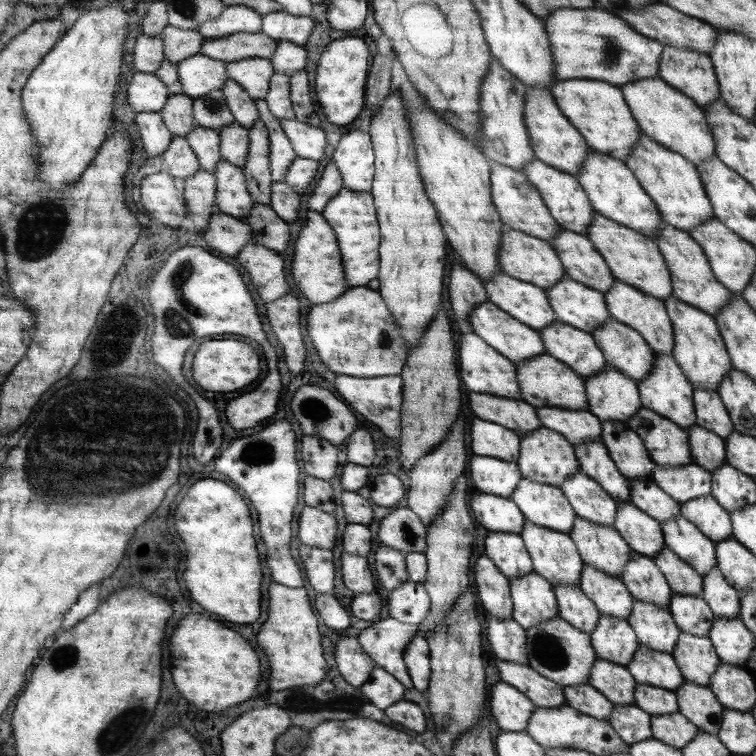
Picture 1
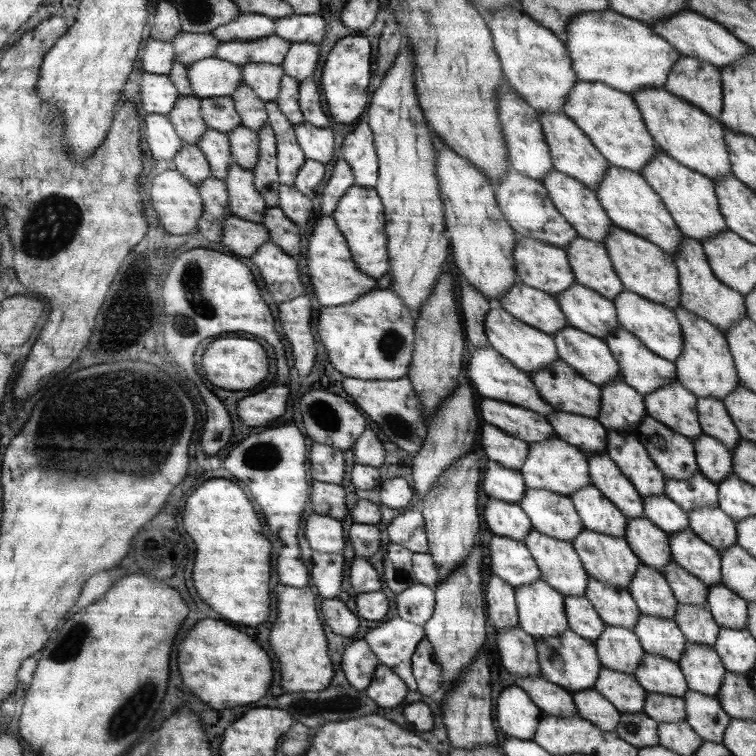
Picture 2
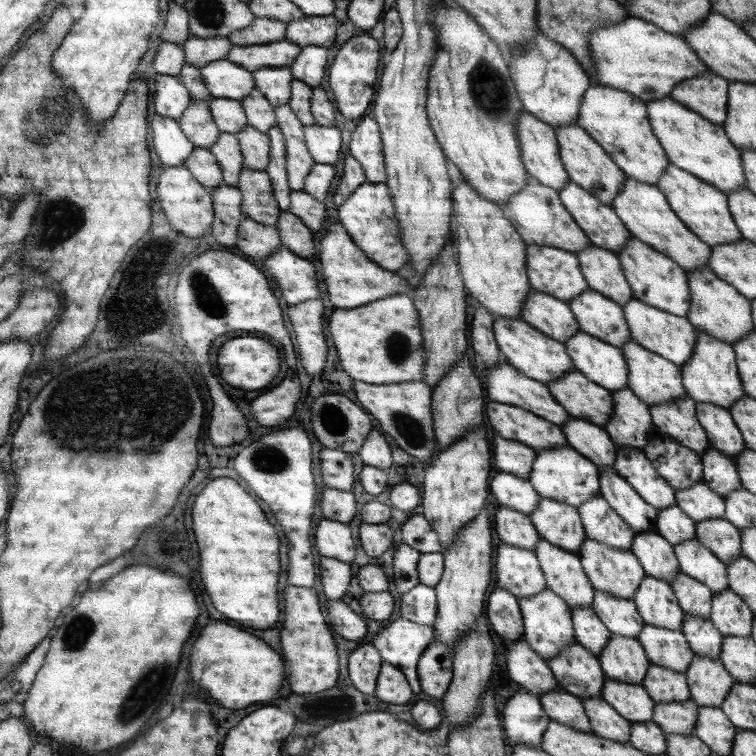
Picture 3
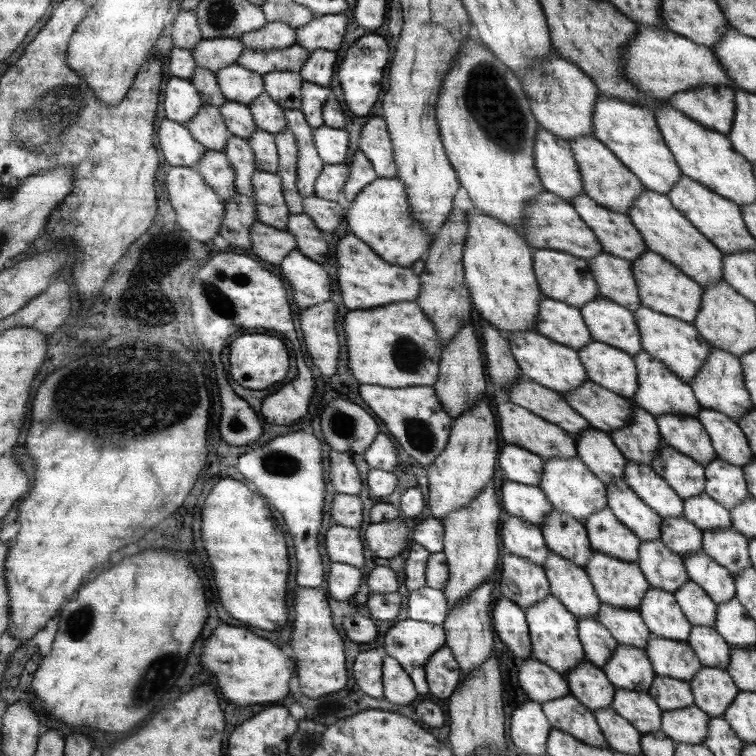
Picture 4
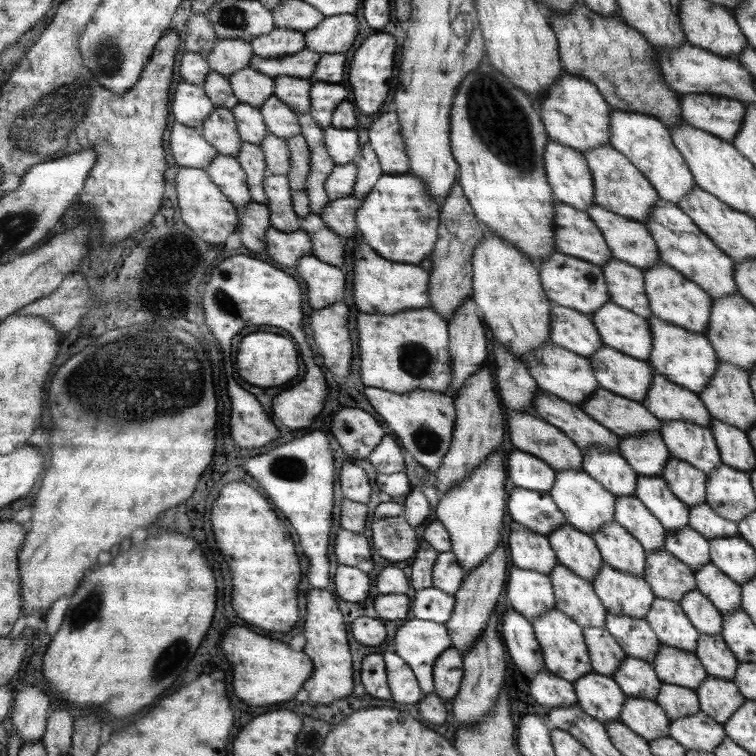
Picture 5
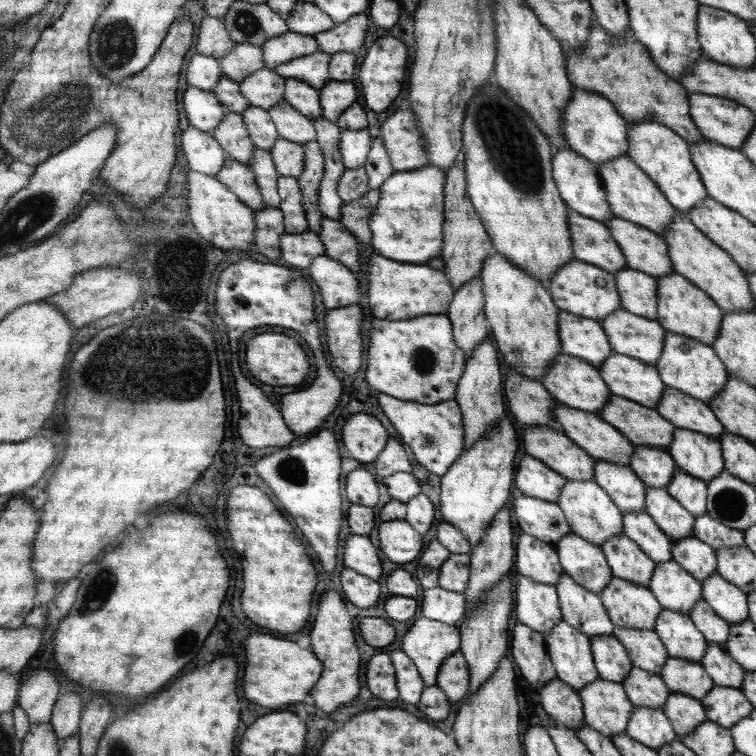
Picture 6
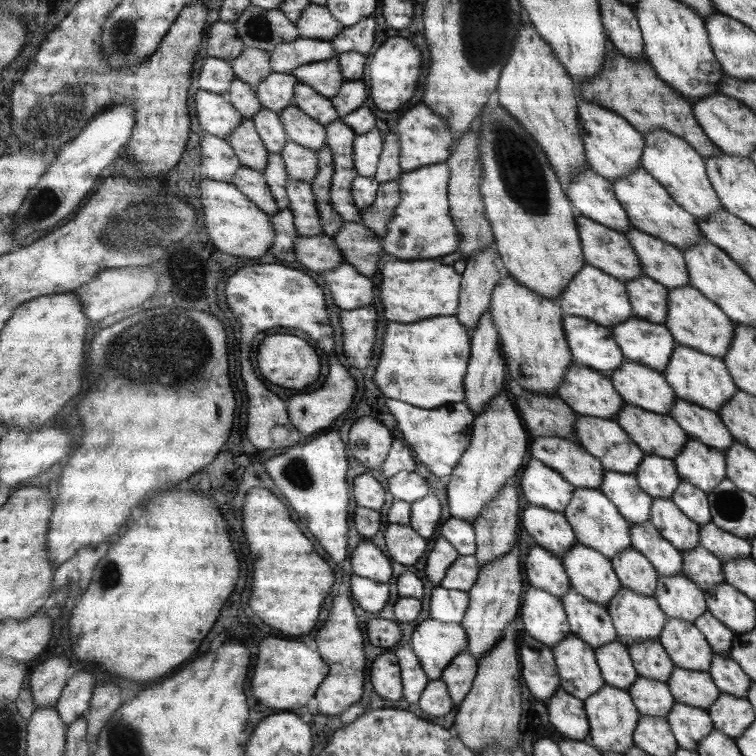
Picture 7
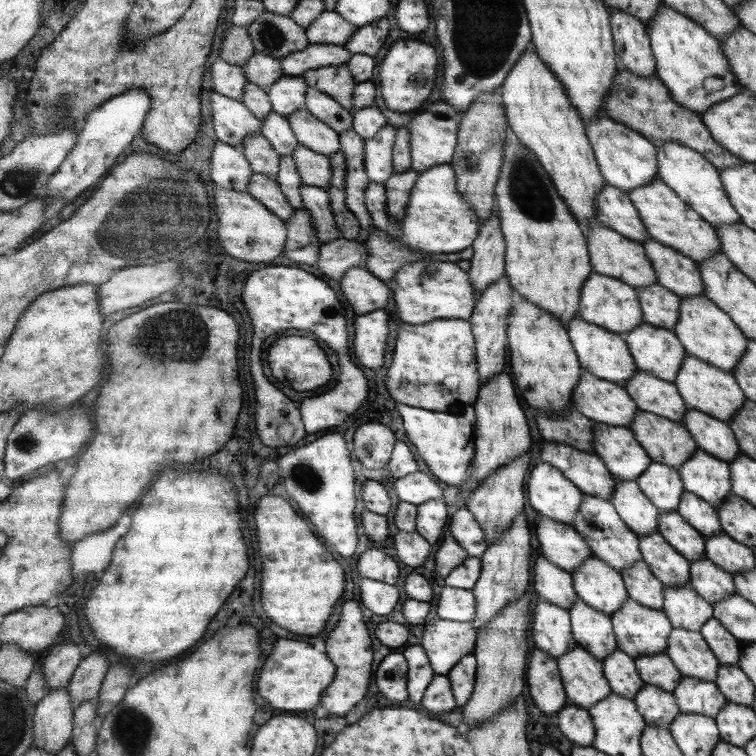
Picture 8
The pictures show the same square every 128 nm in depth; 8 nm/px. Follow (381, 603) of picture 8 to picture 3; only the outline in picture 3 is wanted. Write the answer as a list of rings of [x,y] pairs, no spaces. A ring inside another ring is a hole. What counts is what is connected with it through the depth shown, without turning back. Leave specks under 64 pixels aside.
[[[320,557],[320,580],[330,601],[340,600],[344,596],[352,578],[350,563],[336,560],[334,557]]]

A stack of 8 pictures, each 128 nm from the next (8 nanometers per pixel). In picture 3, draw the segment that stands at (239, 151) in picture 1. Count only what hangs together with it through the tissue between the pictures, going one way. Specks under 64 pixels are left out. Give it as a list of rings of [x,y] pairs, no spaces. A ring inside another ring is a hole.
[[[246,126],[237,134],[240,150],[244,157],[244,167],[265,171],[270,163],[270,137],[252,126]]]

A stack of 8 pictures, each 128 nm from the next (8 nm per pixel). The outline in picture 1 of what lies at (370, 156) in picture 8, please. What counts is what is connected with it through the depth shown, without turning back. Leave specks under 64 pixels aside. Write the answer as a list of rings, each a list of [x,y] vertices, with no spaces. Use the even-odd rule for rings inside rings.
[[[280,119],[283,132],[291,139],[300,158],[319,161],[326,148],[326,134],[322,128],[312,128],[299,120]]]

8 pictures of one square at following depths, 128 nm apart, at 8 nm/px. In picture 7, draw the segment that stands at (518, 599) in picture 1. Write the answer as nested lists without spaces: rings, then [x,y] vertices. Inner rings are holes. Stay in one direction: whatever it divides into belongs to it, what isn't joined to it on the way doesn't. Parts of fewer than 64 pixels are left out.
[[[570,632],[568,637],[551,649],[558,664],[562,689],[585,701],[604,688],[606,680],[595,657],[595,649],[584,639]]]

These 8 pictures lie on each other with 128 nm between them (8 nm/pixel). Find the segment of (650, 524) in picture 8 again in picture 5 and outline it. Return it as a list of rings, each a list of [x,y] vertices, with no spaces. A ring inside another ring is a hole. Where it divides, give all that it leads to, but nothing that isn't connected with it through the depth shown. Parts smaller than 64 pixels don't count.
[[[591,448],[584,452],[583,470],[615,494],[616,498],[636,494],[639,476],[620,453]]]

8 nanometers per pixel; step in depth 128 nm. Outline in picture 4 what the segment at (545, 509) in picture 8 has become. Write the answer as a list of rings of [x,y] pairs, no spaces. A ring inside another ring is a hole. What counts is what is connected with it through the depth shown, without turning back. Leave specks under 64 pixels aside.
[[[505,443],[504,448],[500,450],[499,464],[506,481],[524,483],[526,486],[540,486],[540,479],[544,478],[543,462],[540,456],[521,446]]]

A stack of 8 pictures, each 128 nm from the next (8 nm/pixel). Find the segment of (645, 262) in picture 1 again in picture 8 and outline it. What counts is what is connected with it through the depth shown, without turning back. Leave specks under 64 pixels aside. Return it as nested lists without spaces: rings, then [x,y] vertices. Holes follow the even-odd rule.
[[[696,295],[682,299],[679,309],[679,321],[674,331],[686,348],[687,355],[695,356],[703,362],[712,363],[720,370],[733,373],[736,365],[747,351],[747,338],[734,320],[721,307],[705,295]]]

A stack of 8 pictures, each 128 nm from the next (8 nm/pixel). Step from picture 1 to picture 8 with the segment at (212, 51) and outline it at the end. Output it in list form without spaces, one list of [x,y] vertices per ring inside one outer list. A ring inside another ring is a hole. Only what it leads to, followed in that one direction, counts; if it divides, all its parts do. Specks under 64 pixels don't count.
[[[347,65],[340,66],[322,66],[319,69],[308,70],[302,76],[308,87],[316,87],[324,94],[331,95],[340,106],[354,112],[354,100],[352,100],[352,91],[356,85],[355,78]]]

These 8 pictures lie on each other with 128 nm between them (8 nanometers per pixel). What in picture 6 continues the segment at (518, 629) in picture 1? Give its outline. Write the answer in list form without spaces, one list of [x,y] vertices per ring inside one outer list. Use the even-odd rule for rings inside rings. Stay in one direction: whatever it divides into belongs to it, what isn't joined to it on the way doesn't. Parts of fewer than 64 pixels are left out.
[[[558,676],[538,688],[540,704],[557,726],[580,731],[584,725],[583,700],[579,691]]]

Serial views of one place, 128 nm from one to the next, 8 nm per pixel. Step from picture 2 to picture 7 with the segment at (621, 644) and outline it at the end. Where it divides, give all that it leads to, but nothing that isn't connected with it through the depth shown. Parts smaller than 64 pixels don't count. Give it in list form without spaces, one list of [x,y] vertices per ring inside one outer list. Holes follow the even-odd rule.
[[[639,676],[629,690],[642,716],[666,717],[675,705],[675,697],[668,683]]]

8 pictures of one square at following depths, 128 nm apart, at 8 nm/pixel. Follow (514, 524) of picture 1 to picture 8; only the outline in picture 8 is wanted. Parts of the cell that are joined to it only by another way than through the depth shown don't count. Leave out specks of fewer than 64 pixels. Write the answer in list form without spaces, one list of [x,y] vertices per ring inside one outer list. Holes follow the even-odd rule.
[[[541,554],[536,559],[533,590],[539,598],[569,611],[578,598],[572,575]]]

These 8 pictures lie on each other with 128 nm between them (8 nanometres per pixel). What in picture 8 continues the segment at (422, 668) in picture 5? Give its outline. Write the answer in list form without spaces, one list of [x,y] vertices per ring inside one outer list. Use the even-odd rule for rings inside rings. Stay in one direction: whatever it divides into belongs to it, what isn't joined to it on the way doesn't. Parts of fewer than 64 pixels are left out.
[[[438,619],[425,624],[419,644],[427,651],[435,674],[447,675],[462,657],[474,654],[478,631],[472,622]]]

